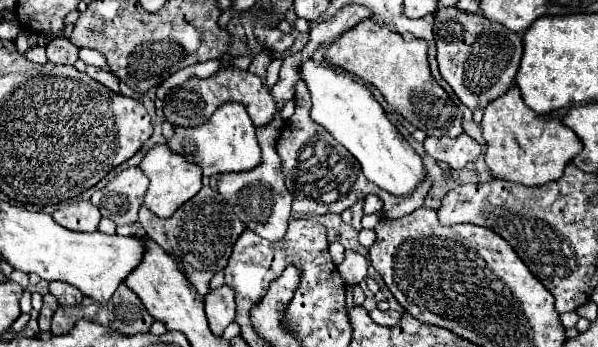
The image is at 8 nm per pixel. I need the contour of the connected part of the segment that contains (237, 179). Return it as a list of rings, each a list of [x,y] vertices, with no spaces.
[[[276,114],[272,126],[256,128],[256,136],[262,146],[262,164],[260,166],[256,166],[250,172],[220,174],[220,180],[218,180],[218,192],[234,206],[236,216],[246,224],[246,228],[250,228],[252,232],[256,232],[258,236],[262,236],[270,242],[278,242],[284,238],[284,234],[288,230],[290,204],[292,204],[292,194],[288,192],[288,188],[284,184],[284,174],[280,170],[280,158],[276,154],[276,138],[278,138],[276,128],[280,124],[282,124],[280,114]]]

